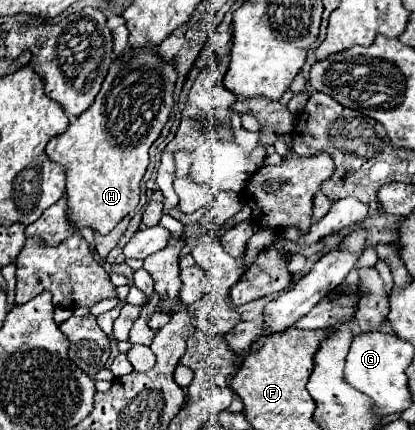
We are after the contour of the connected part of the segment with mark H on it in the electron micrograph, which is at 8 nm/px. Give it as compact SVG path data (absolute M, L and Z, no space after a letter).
M150 48L126 50L122 58L116 58L110 64L100 96L96 96L92 108L88 108L84 116L72 120L64 134L48 142L46 156L66 170L68 220L78 232L82 228L92 228L94 232L104 236L112 232L112 228L138 206L140 180L148 166L148 150L160 136L174 104L172 100L174 82L176 82L176 70L172 62L160 60L160 56L156 56L156 52Z

